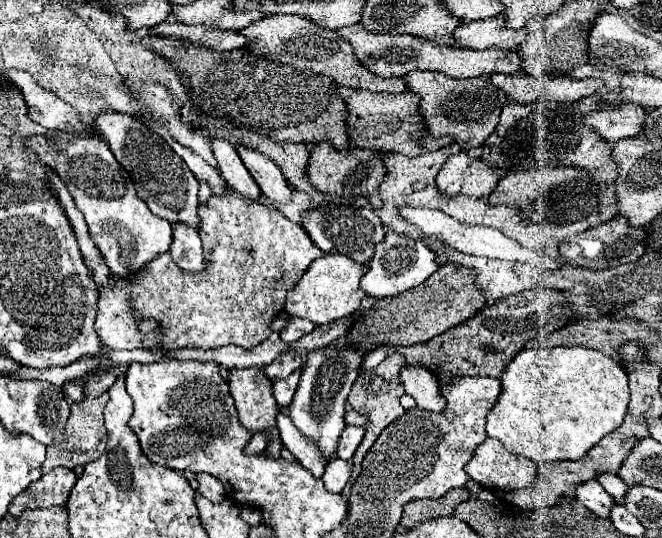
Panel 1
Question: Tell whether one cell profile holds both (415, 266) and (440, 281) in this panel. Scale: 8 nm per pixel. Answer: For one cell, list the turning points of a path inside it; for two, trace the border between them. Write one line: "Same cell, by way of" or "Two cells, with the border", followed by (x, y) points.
Two cells, with the border (380, 298), (400, 295), (400, 293), (408, 292), (410, 289), (424, 284), (428, 277), (431, 277), (438, 271), (441, 261)

